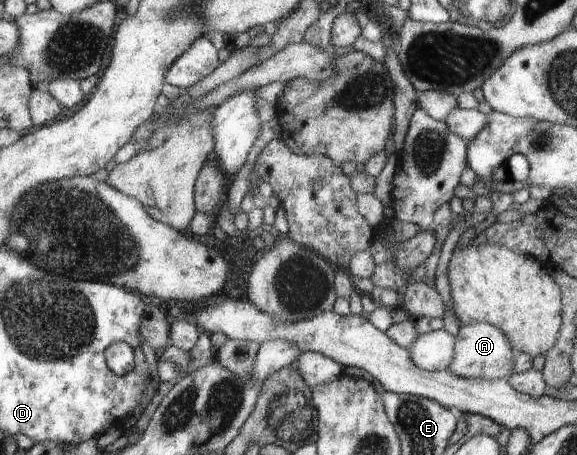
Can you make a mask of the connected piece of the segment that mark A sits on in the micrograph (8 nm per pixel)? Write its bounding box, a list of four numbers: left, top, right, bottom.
[448,322,516,380]

